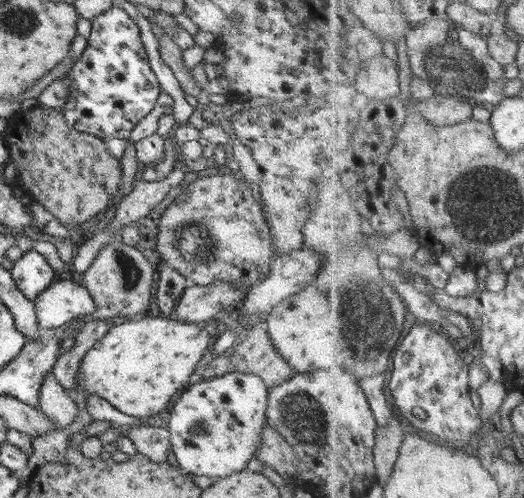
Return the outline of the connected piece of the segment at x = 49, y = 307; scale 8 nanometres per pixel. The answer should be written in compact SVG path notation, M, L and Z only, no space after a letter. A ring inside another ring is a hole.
M76 279L51 283L37 295L33 304L42 330L64 327L66 322L78 317L90 318L96 309L87 289Z

